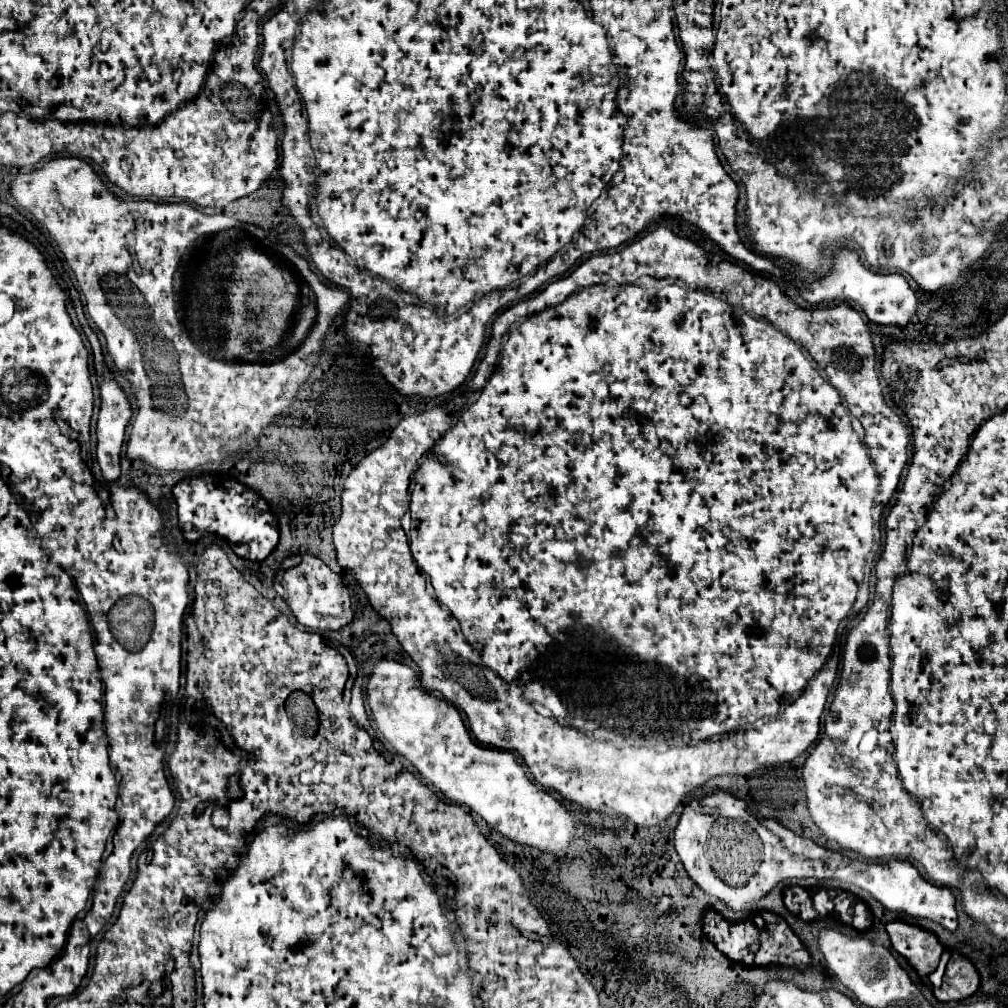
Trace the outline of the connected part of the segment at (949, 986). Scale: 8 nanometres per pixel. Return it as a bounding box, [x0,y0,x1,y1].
[935,951,979,1001]

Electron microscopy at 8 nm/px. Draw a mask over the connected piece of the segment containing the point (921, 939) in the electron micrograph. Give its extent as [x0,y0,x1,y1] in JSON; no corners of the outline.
[887,921,943,985]

